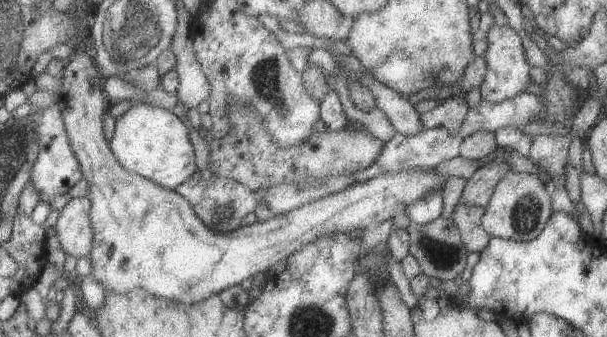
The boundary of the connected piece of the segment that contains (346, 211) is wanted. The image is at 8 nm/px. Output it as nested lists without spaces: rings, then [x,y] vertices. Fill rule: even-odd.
[[[88,40],[82,43],[76,42],[71,47],[70,56],[63,62],[60,101],[57,104],[72,153],[76,156],[81,174],[88,184],[92,248],[87,258],[90,258],[90,264],[92,264],[90,275],[98,284],[102,284],[103,291],[112,290],[116,294],[126,294],[130,290],[142,288],[156,298],[168,298],[168,300],[178,300],[186,304],[199,302],[212,294],[219,294],[225,289],[238,285],[246,278],[253,278],[260,272],[268,271],[276,263],[285,261],[294,250],[300,250],[308,242],[316,242],[316,238],[320,236],[371,229],[376,224],[401,214],[408,204],[416,202],[418,198],[424,198],[424,194],[428,192],[442,194],[447,177],[438,173],[434,166],[430,170],[404,168],[404,170],[378,174],[364,182],[348,185],[340,192],[328,194],[308,204],[300,204],[290,210],[275,211],[272,217],[264,222],[242,226],[228,234],[216,234],[204,226],[200,218],[194,214],[192,206],[176,192],[127,172],[116,162],[102,131],[102,116],[105,114],[107,98],[102,91],[102,77],[98,73],[90,50],[84,50],[83,44],[87,45]]]

